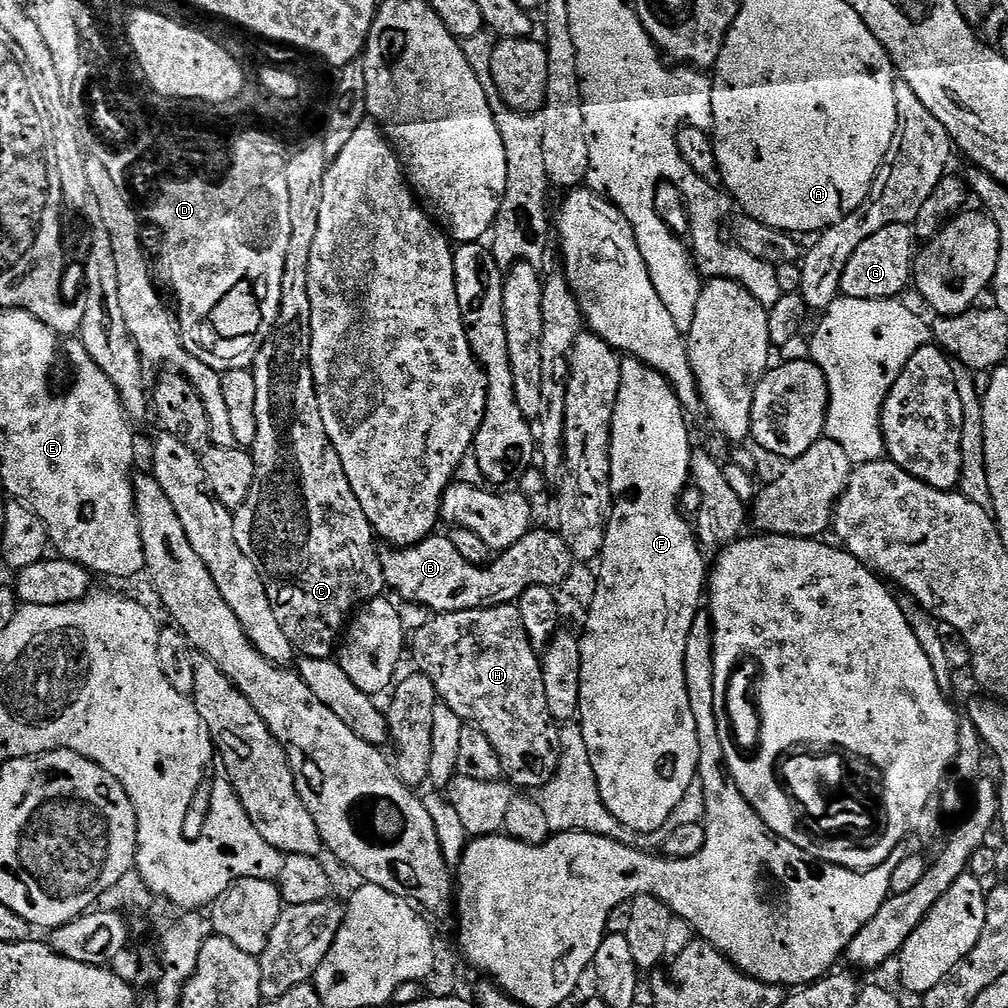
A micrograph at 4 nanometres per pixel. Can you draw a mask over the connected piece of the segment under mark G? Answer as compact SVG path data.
M891 224L876 232L858 246L858 250L848 259L846 266L840 273L840 290L843 295L852 298L866 298L867 300L887 300L899 297L906 286L909 287L915 255L913 229L906 224Z

